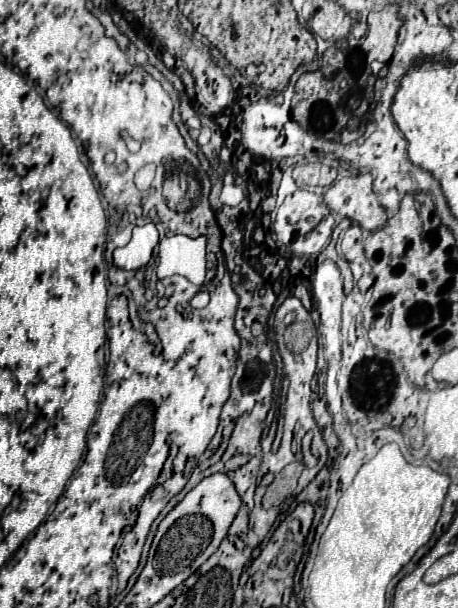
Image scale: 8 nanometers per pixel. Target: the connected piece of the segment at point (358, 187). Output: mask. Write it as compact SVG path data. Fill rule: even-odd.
M371 174L335 180L325 192L325 204L339 216L357 222L369 232L387 224L387 212L373 192Z

